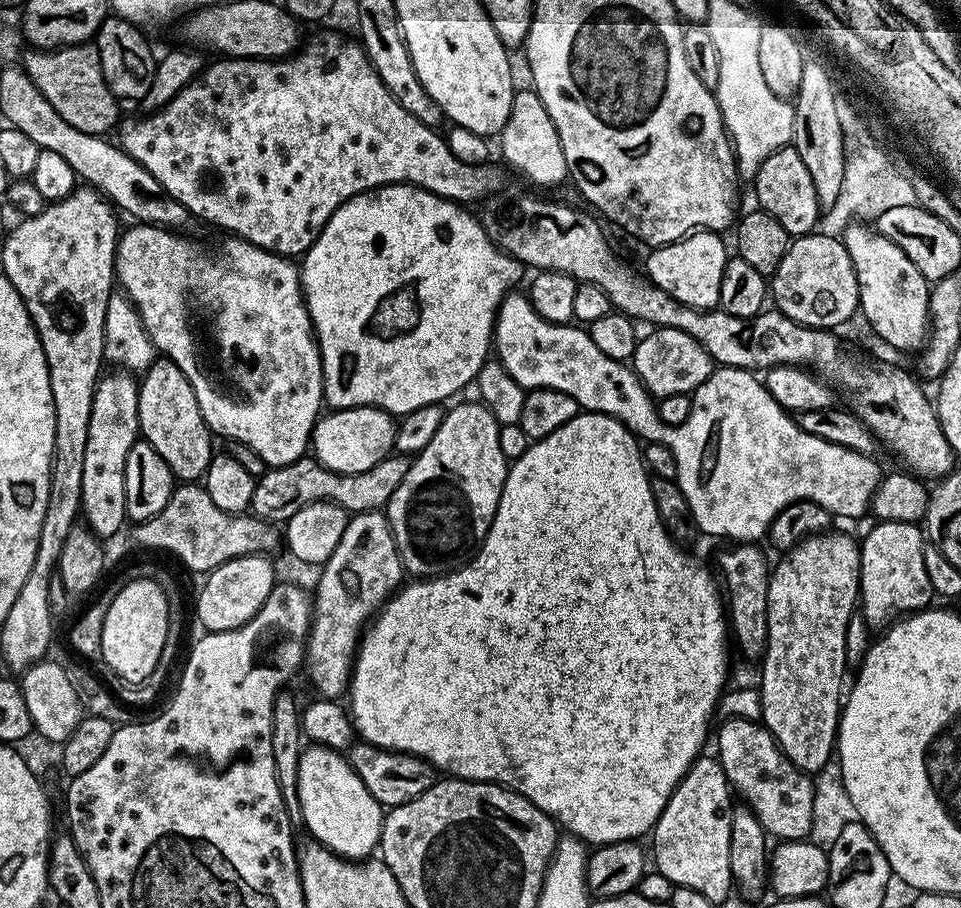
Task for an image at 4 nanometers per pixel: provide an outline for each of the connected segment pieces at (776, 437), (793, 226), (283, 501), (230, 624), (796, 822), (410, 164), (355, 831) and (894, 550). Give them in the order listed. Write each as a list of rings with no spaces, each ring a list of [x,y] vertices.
[[[513,290],[505,296],[503,302],[500,304],[500,309],[496,311],[496,326],[494,329],[494,352],[498,357],[501,366],[503,366],[510,378],[514,379],[525,390],[534,388],[553,388],[554,390],[562,390],[562,394],[570,394],[577,402],[580,403],[581,409],[586,412],[601,412],[607,416],[614,416],[617,420],[621,420],[628,431],[633,436],[639,438],[644,442],[651,442],[653,444],[666,444],[671,448],[674,458],[678,462],[678,474],[675,482],[679,485],[681,493],[685,496],[686,502],[689,503],[689,508],[693,512],[694,522],[697,523],[699,531],[704,536],[725,536],[731,542],[756,542],[761,538],[767,537],[768,526],[772,519],[777,516],[786,506],[790,506],[795,500],[813,500],[818,502],[822,507],[831,512],[833,517],[840,518],[840,516],[860,516],[863,512],[869,511],[872,495],[874,490],[880,484],[882,469],[875,464],[875,459],[872,456],[863,456],[854,450],[850,450],[846,446],[838,446],[834,442],[826,442],[822,438],[814,438],[814,434],[806,434],[806,430],[802,430],[795,422],[795,419],[786,411],[768,393],[768,389],[764,387],[759,379],[755,380],[753,373],[746,368],[726,368],[723,366],[717,367],[710,374],[710,378],[706,378],[706,382],[702,386],[698,386],[696,391],[691,393],[692,398],[692,413],[690,418],[686,418],[684,424],[679,424],[677,428],[671,428],[666,422],[660,420],[660,413],[657,405],[654,403],[653,397],[650,395],[647,388],[644,387],[642,381],[637,378],[635,371],[625,361],[615,360],[610,358],[607,354],[602,354],[602,350],[598,350],[598,346],[594,346],[594,342],[590,338],[590,334],[580,326],[573,326],[571,323],[567,324],[551,324],[549,320],[544,320],[532,309],[532,302],[528,299],[523,291]]]
[[[793,146],[778,150],[762,162],[754,186],[756,200],[763,211],[768,212],[787,230],[789,237],[806,236],[817,231],[816,223],[820,220],[822,209],[818,202],[818,190],[814,190],[814,181],[810,179],[810,170],[802,162],[802,157]]]
[[[389,454],[382,462],[378,462],[378,466],[362,470],[362,474],[329,472],[327,466],[315,458],[301,458],[281,468],[268,468],[264,475],[256,480],[250,512],[261,520],[287,522],[294,514],[298,514],[298,510],[302,510],[302,506],[310,506],[323,500],[345,508],[350,514],[379,512],[388,505],[402,478],[406,478],[409,463],[407,455]]]
[[[263,553],[243,555],[242,558],[227,560],[205,577],[206,582],[202,586],[196,604],[196,614],[205,631],[221,632],[237,629],[258,612],[278,578],[270,559],[272,558]]]
[[[740,716],[726,721],[720,733],[714,736],[714,752],[728,783],[738,793],[739,799],[751,808],[758,822],[762,822],[769,837],[780,842],[805,839],[811,830],[813,817],[813,777],[790,762],[763,723]]]
[[[320,32],[307,40],[308,37],[295,52],[283,58],[220,58],[217,59],[220,60],[217,64],[209,63],[169,104],[151,114],[141,115],[141,120],[125,119],[118,128],[120,147],[126,154],[130,154],[130,158],[134,158],[134,162],[150,170],[150,174],[154,174],[154,178],[162,182],[164,189],[178,202],[182,202],[182,206],[186,206],[186,210],[191,212],[197,221],[205,220],[208,224],[217,224],[233,237],[265,248],[267,252],[276,252],[279,256],[289,258],[303,257],[334,214],[334,210],[359,192],[370,192],[386,184],[414,184],[447,200],[480,202],[489,196],[497,195],[505,187],[504,176],[495,168],[494,163],[467,164],[459,161],[451,153],[447,139],[443,135],[439,136],[433,125],[423,124],[421,120],[414,118],[414,114],[410,114],[410,110],[402,110],[402,106],[378,78],[359,39],[352,37],[351,40],[340,32]]]
[[[305,747],[298,762],[298,802],[302,806],[303,827],[308,828],[315,843],[325,844],[336,855],[353,862],[377,851],[385,809],[337,749]]]
[[[882,520],[873,523],[860,545],[859,611],[873,633],[891,628],[905,614],[919,612],[931,605],[934,593],[926,575],[925,533],[920,524]]]

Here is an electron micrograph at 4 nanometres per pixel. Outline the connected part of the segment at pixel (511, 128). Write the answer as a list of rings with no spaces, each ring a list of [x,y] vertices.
[[[535,90],[517,91],[512,97],[510,118],[506,118],[506,126],[500,132],[498,143],[504,160],[512,168],[517,168],[528,180],[536,184],[560,184],[569,179],[566,166],[566,154],[562,154],[562,142],[558,138],[558,130],[550,119],[546,106],[542,106],[542,98],[538,98]]]

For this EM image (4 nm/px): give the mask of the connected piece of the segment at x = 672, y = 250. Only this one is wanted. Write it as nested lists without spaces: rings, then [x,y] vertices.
[[[697,230],[675,240],[672,244],[662,244],[651,249],[643,271],[648,279],[653,280],[659,288],[666,290],[678,302],[691,308],[715,309],[720,303],[722,290],[722,274],[726,270],[726,262],[730,252],[724,249],[723,235]]]

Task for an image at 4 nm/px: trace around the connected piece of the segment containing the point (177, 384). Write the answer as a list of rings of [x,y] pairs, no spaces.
[[[158,358],[143,372],[138,380],[140,390],[138,392],[138,422],[140,423],[140,436],[158,454],[162,454],[162,462],[170,466],[173,477],[180,482],[196,482],[208,471],[214,455],[212,440],[214,434],[208,428],[208,423],[202,418],[202,410],[198,406],[198,398],[194,398],[194,386],[186,382],[186,374],[178,370],[173,360]]]

